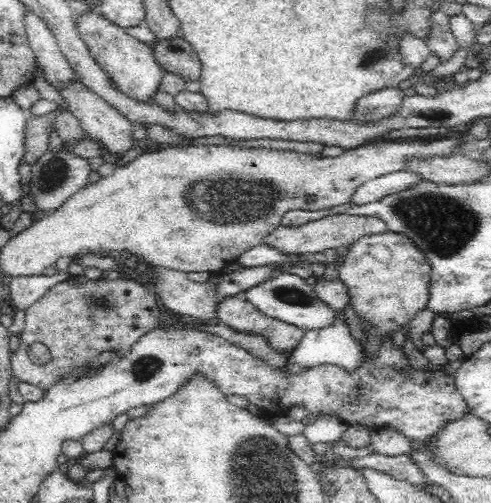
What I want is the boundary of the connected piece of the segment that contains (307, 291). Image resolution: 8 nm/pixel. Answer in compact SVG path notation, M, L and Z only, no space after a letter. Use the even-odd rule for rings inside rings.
M279 273L264 282L245 290L240 296L251 303L255 310L271 318L298 326L302 329L323 328L333 320L333 311L323 307L315 297L312 288L305 283L305 278L297 274Z

